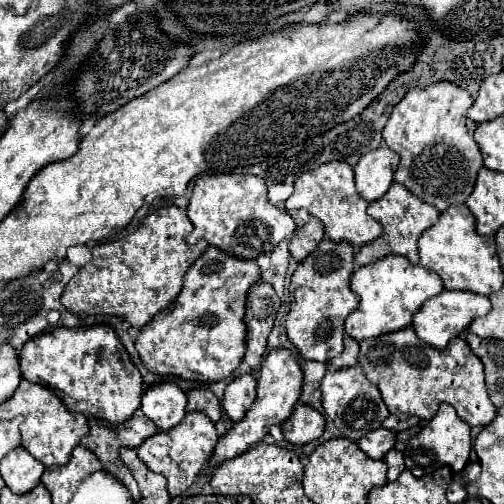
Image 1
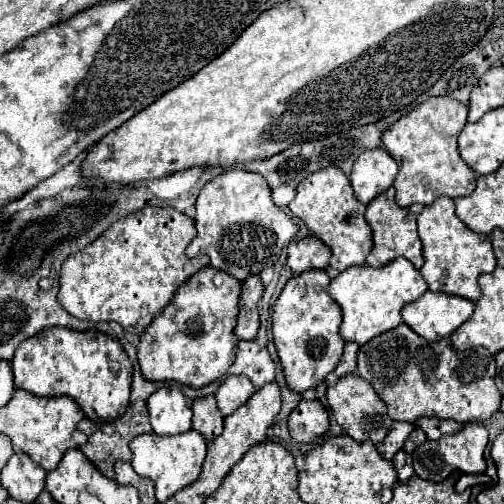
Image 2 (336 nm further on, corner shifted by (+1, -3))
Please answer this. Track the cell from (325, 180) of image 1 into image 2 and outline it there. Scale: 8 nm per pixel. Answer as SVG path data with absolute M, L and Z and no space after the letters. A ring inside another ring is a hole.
M328 166L304 178L296 188L294 200L288 204L288 210L308 226L310 234L330 248L332 268L346 270L348 266L364 266L366 256L372 250L372 230L364 220L366 206L356 200L350 180L340 168Z

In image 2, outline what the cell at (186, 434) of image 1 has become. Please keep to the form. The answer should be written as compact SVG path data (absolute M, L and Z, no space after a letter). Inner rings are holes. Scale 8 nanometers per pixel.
M188 430L176 436L158 436L158 434L140 434L130 442L132 450L132 468L140 476L148 476L156 488L156 500L166 502L174 492L192 484L202 470L206 458L206 440L196 430Z

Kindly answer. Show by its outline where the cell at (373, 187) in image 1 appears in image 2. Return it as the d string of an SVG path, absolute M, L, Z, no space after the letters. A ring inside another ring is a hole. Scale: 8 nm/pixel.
M374 148L368 152L362 152L352 168L350 182L354 188L356 198L362 204L368 204L372 198L388 190L398 174L396 160L384 150Z

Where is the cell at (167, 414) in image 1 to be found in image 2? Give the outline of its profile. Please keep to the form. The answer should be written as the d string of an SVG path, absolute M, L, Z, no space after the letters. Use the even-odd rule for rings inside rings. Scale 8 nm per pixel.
M164 386L156 390L148 400L150 424L156 434L180 434L190 430L192 410L188 408L182 392L176 386Z

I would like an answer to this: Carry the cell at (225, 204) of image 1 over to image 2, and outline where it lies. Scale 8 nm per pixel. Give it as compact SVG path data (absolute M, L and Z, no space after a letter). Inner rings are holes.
M232 168L210 182L206 182L196 200L196 230L198 236L186 248L186 256L198 254L210 256L210 266L230 272L230 266L238 274L238 280L250 274L260 274L266 266L274 266L280 254L272 252L272 238L284 238L286 244L298 234L298 224L286 216L270 196L270 186L260 174ZM232 250L240 254L230 256Z

